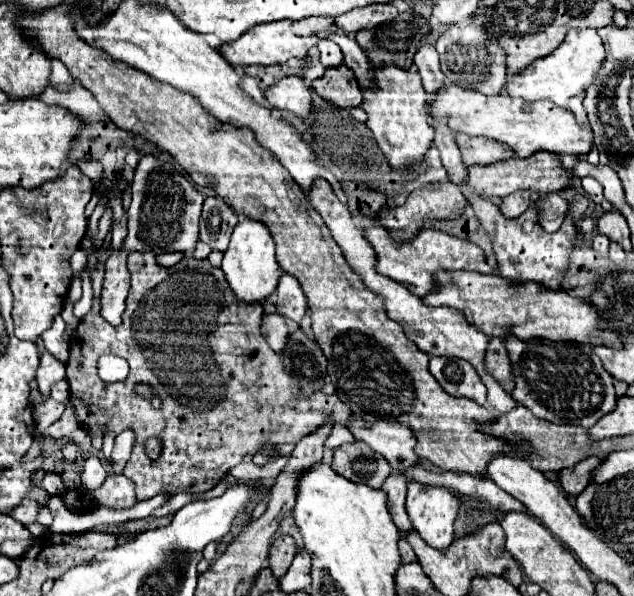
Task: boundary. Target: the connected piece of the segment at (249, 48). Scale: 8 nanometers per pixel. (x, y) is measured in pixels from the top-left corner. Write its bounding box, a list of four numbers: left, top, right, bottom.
[219,18,353,66]

